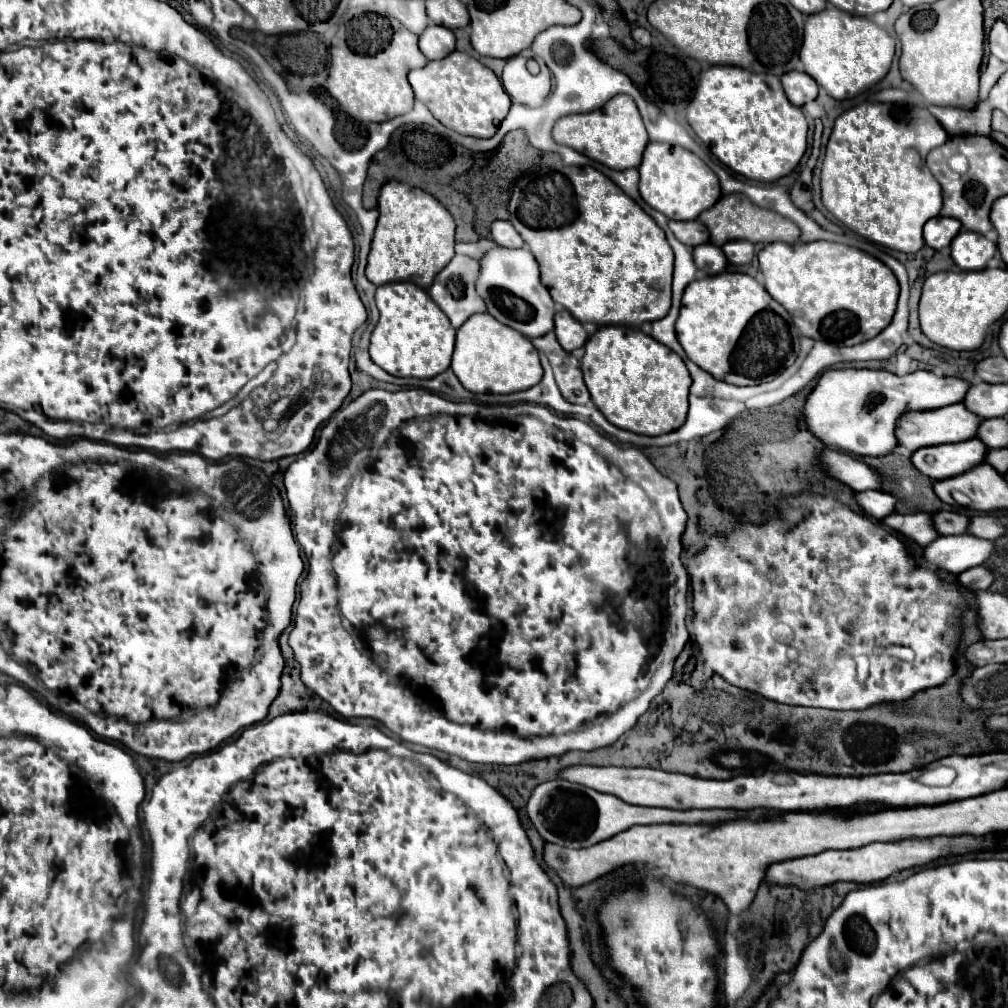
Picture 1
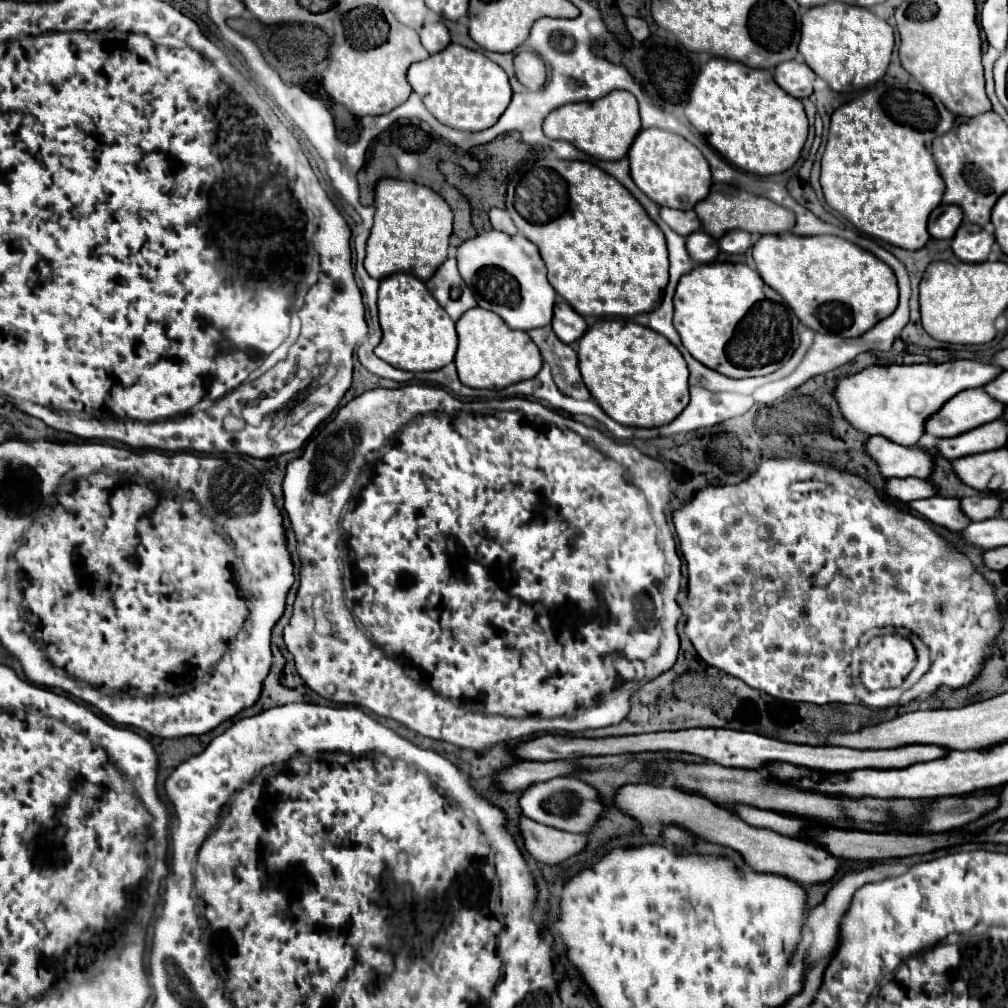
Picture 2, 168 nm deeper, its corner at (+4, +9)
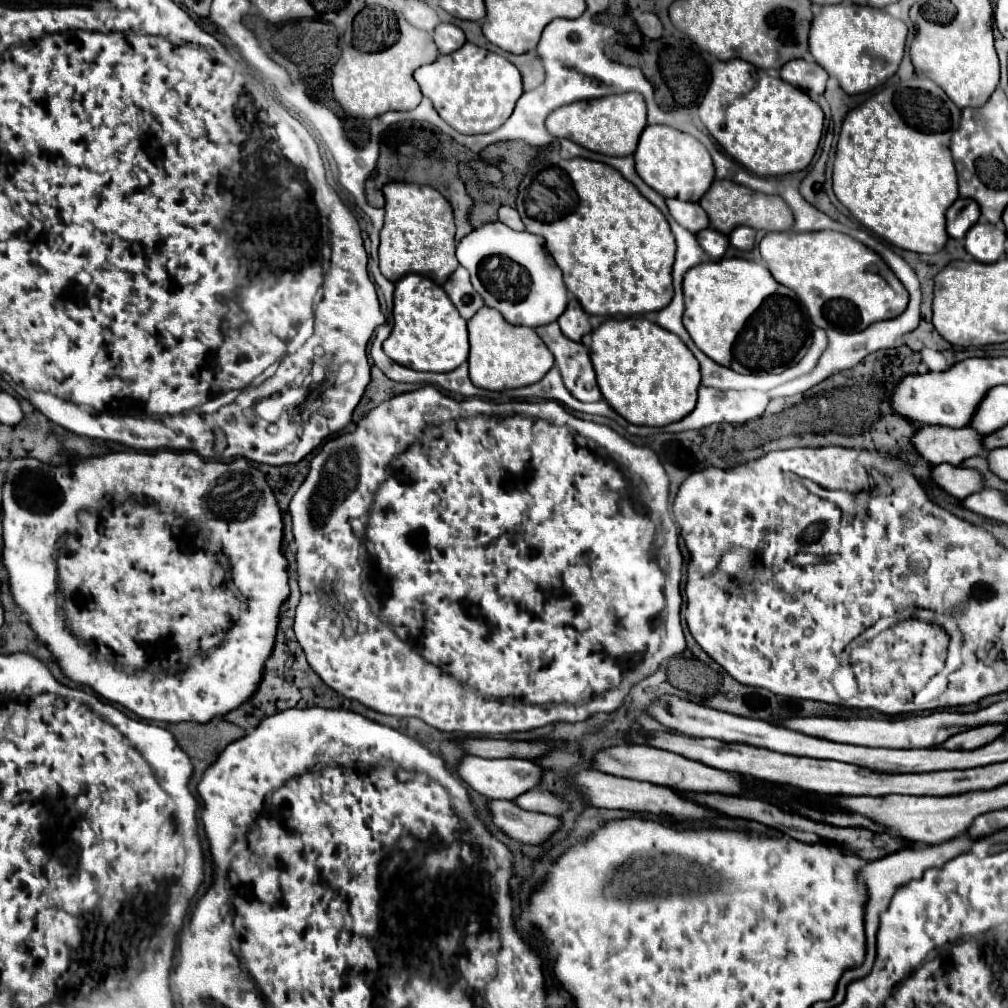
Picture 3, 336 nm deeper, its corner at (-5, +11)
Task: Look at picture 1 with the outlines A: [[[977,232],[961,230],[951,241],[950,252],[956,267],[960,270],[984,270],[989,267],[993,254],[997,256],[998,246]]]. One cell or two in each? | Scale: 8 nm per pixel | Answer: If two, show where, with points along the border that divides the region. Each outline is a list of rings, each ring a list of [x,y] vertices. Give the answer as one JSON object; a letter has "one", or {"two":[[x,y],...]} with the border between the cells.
{"A":"one"}

